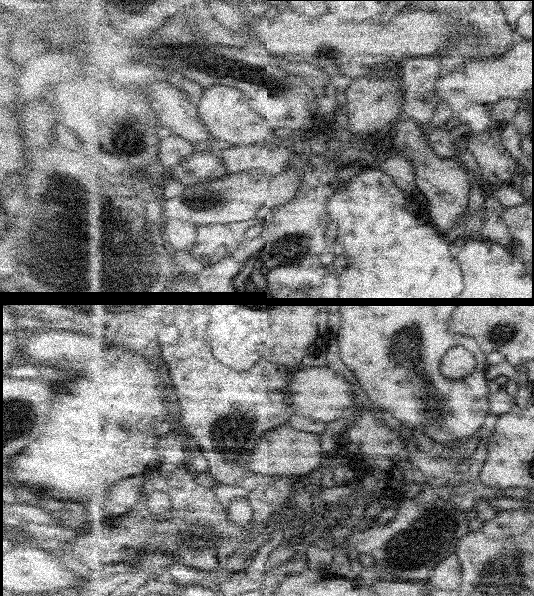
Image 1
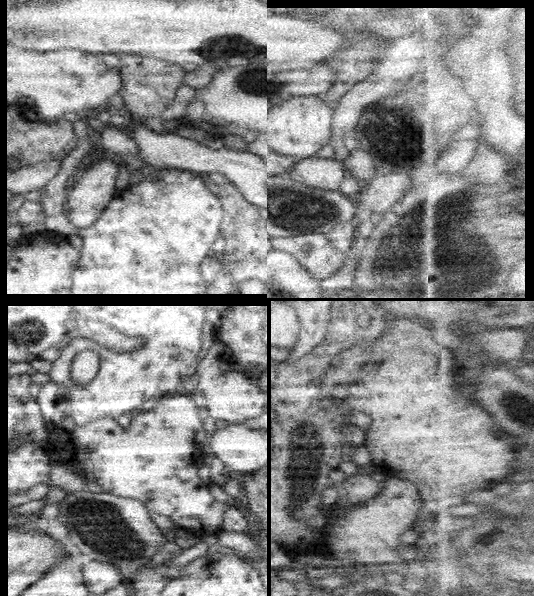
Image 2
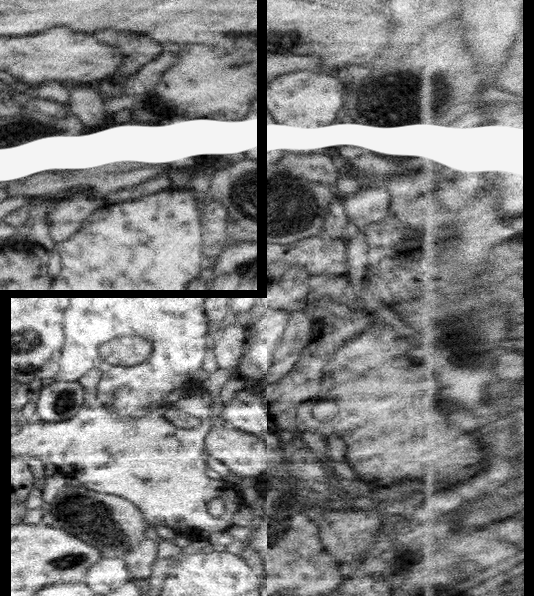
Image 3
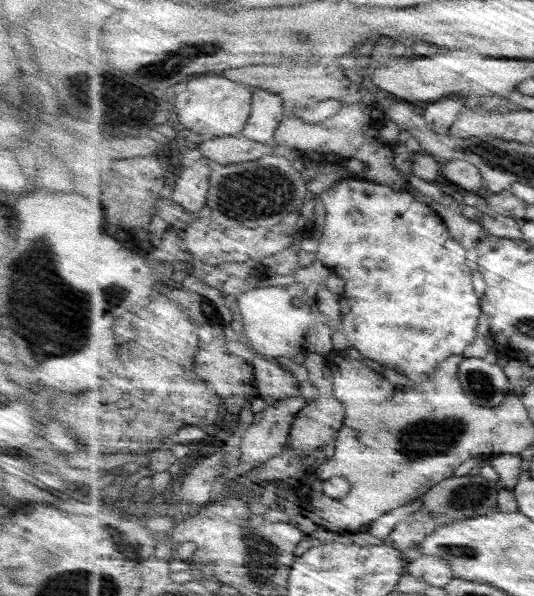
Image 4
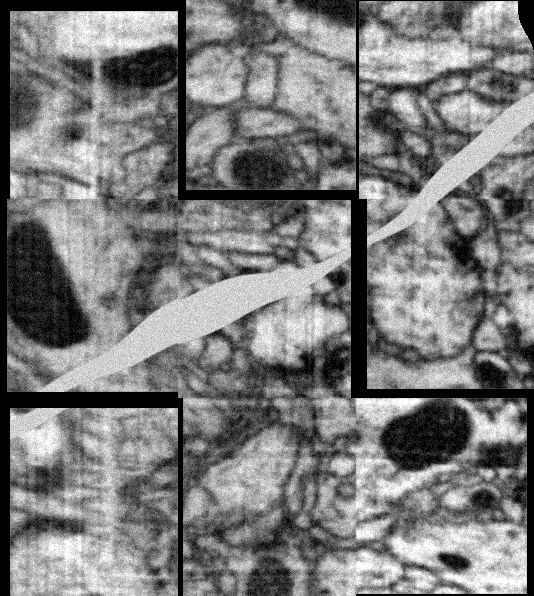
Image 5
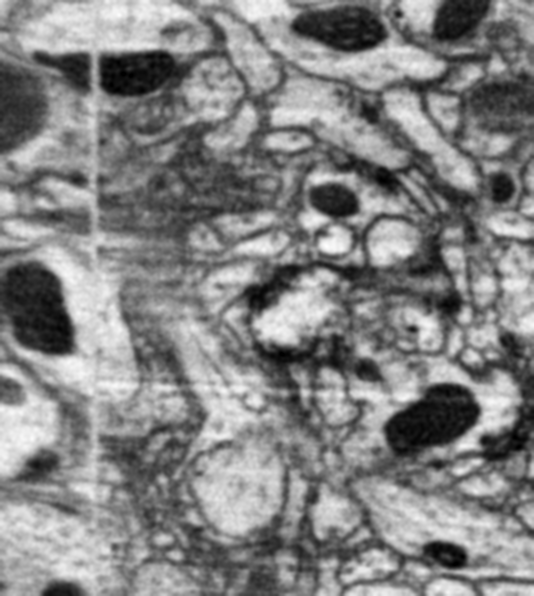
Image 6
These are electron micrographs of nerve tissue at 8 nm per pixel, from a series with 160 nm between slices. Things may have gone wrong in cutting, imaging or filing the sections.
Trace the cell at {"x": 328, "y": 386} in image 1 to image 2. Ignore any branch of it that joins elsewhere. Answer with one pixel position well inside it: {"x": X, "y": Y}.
{"x": 231, "y": 396}

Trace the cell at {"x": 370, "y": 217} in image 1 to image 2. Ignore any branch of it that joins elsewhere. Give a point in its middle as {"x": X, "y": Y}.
{"x": 139, "y": 262}

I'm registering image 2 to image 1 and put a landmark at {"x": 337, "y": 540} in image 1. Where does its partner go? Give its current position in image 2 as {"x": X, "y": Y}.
{"x": 204, "y": 540}

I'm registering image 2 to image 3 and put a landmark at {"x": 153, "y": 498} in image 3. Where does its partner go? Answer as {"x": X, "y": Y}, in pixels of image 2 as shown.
{"x": 150, "y": 497}

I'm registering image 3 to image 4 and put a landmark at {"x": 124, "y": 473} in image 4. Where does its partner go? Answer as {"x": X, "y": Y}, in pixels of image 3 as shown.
{"x": 399, "y": 489}

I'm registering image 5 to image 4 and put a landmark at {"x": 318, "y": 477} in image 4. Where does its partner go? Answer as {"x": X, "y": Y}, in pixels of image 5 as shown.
{"x": 325, "y": 482}

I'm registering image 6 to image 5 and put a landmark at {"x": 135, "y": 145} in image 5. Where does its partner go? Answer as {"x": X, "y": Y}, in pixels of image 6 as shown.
{"x": 135, "y": 151}

